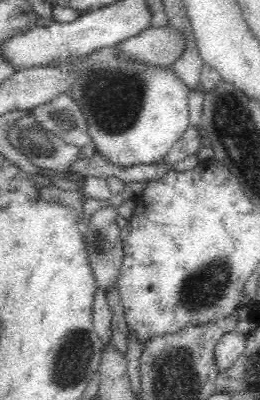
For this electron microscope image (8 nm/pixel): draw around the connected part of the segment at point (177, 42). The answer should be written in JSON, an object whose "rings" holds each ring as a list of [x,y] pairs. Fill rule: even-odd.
{"rings":[[[172,25],[149,27],[125,42],[120,43],[126,56],[151,64],[172,65],[187,48],[187,35]]]}

